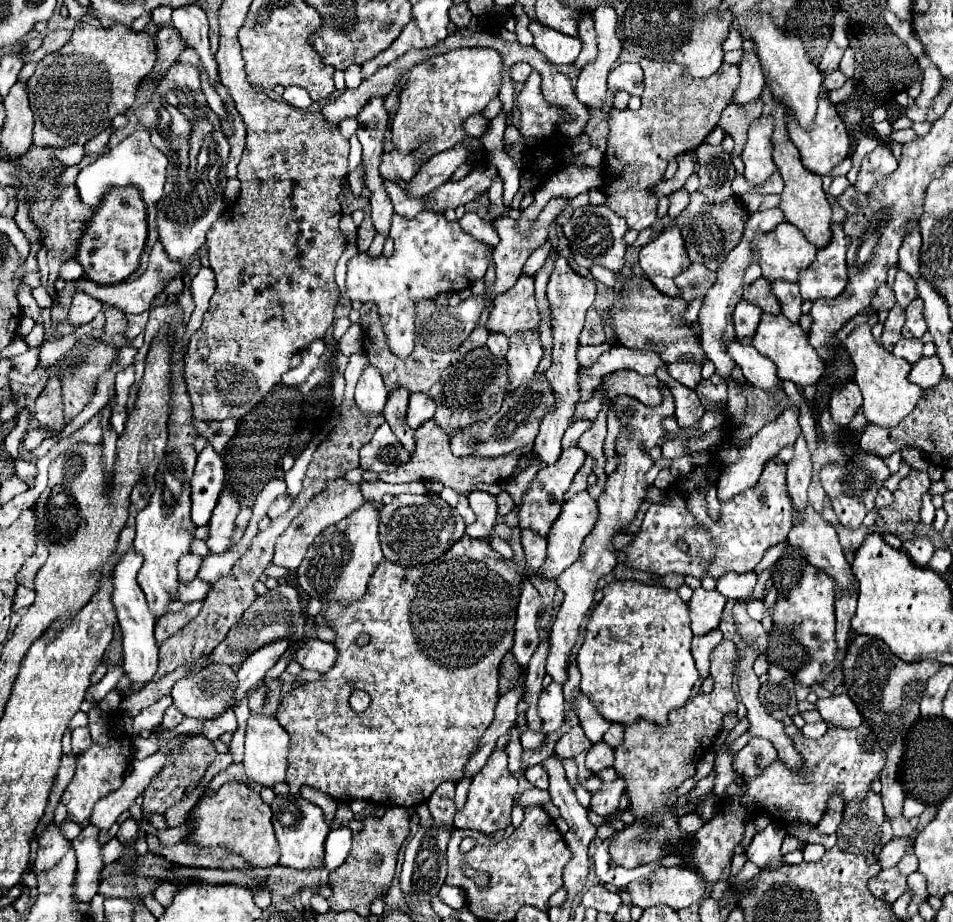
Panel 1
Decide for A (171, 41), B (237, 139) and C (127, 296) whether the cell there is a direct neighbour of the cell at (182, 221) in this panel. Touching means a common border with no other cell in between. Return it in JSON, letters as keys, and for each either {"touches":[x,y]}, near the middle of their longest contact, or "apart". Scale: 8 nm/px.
{"A":{"touches":[169,68]},"B":{"touches":[227,158]},"C":{"touches":[168,254]}}

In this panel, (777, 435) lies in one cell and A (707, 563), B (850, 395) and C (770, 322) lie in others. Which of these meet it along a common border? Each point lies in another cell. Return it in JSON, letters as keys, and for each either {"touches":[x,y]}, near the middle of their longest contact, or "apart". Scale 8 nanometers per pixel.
{"A":{"touches":[751,486]},"B":"apart","C":{"touches":[792,382]}}

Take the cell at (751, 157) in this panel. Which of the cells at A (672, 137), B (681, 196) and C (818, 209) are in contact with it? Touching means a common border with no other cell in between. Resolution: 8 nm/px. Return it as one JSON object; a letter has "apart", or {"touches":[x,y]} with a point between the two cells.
{"A":"apart","B":"apart","C":{"touches":[773,157]}}

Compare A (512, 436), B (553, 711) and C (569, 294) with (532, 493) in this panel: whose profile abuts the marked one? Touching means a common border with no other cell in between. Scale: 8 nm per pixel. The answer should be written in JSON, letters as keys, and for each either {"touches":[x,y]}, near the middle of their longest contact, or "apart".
{"A":"apart","B":"apart","C":{"touches":[558,458]}}

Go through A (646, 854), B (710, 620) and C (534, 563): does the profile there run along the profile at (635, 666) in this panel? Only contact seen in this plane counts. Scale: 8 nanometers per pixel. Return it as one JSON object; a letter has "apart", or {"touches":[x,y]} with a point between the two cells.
{"A":{"touches":[657,724]},"B":{"touches":[689,620]},"C":"apart"}

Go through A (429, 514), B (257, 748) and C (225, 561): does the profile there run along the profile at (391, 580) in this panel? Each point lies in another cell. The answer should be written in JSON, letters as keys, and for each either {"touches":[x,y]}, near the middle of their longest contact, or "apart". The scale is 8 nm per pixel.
{"A":{"touches":[425,562]},"B":{"touches":[288,745]},"C":"apart"}

